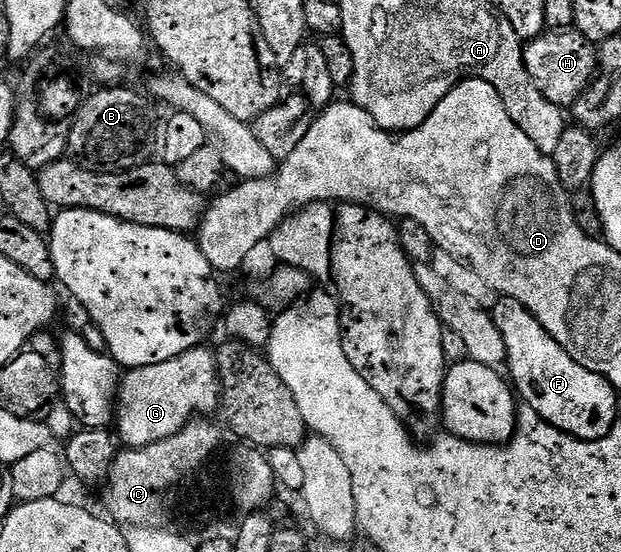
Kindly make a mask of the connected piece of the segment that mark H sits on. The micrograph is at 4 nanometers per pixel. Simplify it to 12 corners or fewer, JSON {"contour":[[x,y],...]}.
{"contour":[[576,30],[547,31],[523,47],[536,90],[563,110],[600,68]]}

